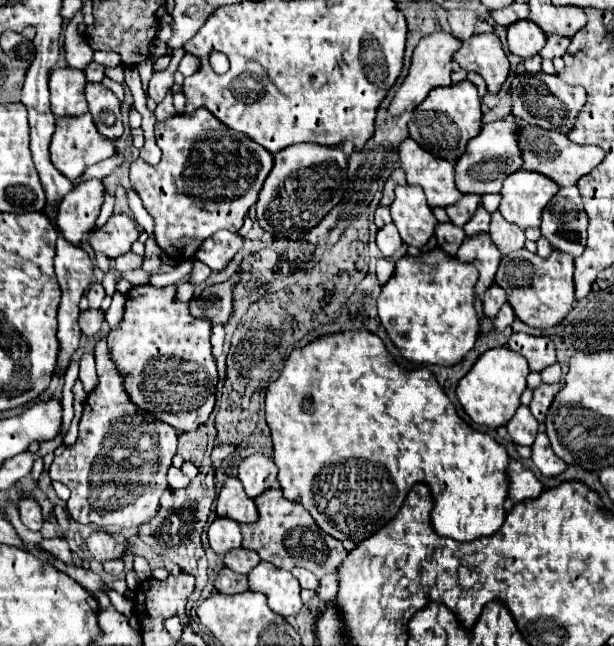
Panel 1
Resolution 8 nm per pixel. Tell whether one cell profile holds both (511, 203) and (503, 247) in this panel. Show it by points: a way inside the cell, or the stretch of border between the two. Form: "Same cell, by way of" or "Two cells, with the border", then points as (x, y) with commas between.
Two cells, with the border (498, 210), (500, 212), (500, 215), (504, 219), (506, 219), (508, 223), (513, 223), (514, 225), (517, 225), (518, 227), (521, 227), (524, 230)

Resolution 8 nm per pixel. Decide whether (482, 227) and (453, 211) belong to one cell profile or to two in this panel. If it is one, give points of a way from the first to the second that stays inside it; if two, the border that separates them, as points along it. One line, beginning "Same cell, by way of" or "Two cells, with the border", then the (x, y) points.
Two cells, with the border (463, 228), (463, 226), (466, 223), (468, 223), (468, 221), (470, 221), (470, 219), (476, 214), (476, 211), (478, 210), (478, 207), (481, 204)

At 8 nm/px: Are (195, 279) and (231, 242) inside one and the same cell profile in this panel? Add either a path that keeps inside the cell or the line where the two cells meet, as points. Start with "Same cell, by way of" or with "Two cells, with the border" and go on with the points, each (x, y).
Two cells, with the border (195, 257), (196, 259), (202, 261), (202, 263), (208, 265), (208, 267), (210, 267), (212, 271)

